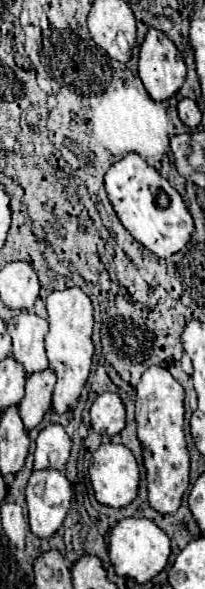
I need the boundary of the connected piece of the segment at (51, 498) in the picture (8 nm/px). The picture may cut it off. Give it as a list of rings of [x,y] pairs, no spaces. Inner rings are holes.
[[[33,471],[27,483],[27,509],[33,535],[49,539],[69,511],[71,485],[63,471]]]

